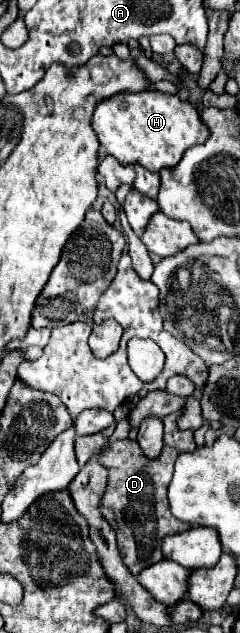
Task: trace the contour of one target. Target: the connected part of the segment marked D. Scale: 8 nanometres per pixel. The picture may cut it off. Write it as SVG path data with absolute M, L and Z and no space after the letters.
M183 411L179 413L173 413L165 419L165 439L163 439L163 451L159 457L155 459L149 459L143 455L141 447L137 441L131 441L131 439L121 439L121 441L115 441L111 443L99 457L99 463L109 471L109 477L107 477L107 487L105 487L105 493L101 497L101 503L99 503L99 511L101 515L107 519L107 523L111 523L111 527L115 529L115 535L117 535L117 547L119 547L119 553L123 557L123 563L125 567L131 571L133 577L139 575L139 571L147 569L149 565L155 565L159 561L165 559L165 555L161 553L161 539L167 537L167 535L175 535L175 533L181 533L185 531L189 525L175 519L173 513L169 511L169 501L167 501L167 485L171 481L171 473L173 473L173 463L175 463L175 457L179 453L189 453L189 451L195 451L195 441L193 441L193 431L181 431L177 425L175 425L175 419L181 415Z

